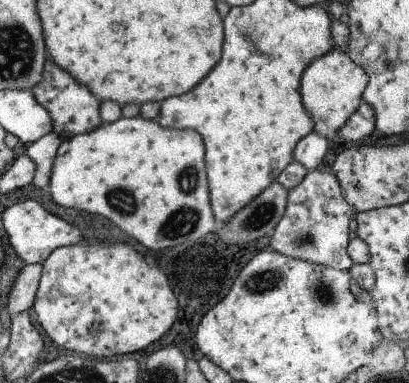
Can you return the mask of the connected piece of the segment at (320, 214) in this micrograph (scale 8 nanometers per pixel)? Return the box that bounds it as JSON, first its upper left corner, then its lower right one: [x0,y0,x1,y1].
[271,171,354,271]

